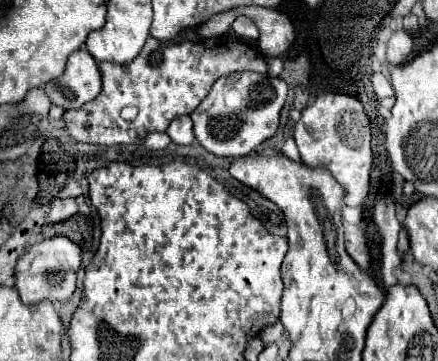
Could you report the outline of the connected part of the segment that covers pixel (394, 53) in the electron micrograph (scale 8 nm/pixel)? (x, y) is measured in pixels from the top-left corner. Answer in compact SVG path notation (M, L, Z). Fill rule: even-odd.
M405 30L395 32L387 42L387 62L391 66L405 64L413 52L413 38Z

